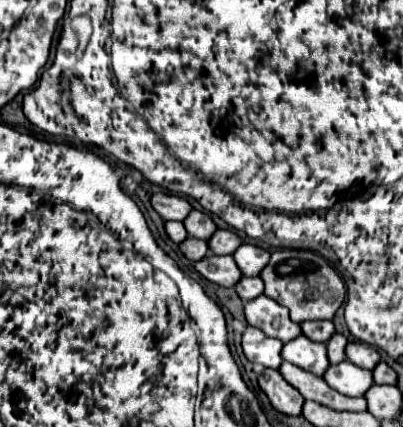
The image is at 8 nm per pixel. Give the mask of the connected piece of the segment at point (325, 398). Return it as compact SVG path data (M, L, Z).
M283 361L281 365L281 375L285 377L285 381L289 381L305 399L321 403L329 409L345 409L345 411L367 411L367 401L363 397L355 399L355 397L347 397L347 395L339 395L339 391L327 387L323 377L311 375L309 371L303 371L287 361Z

